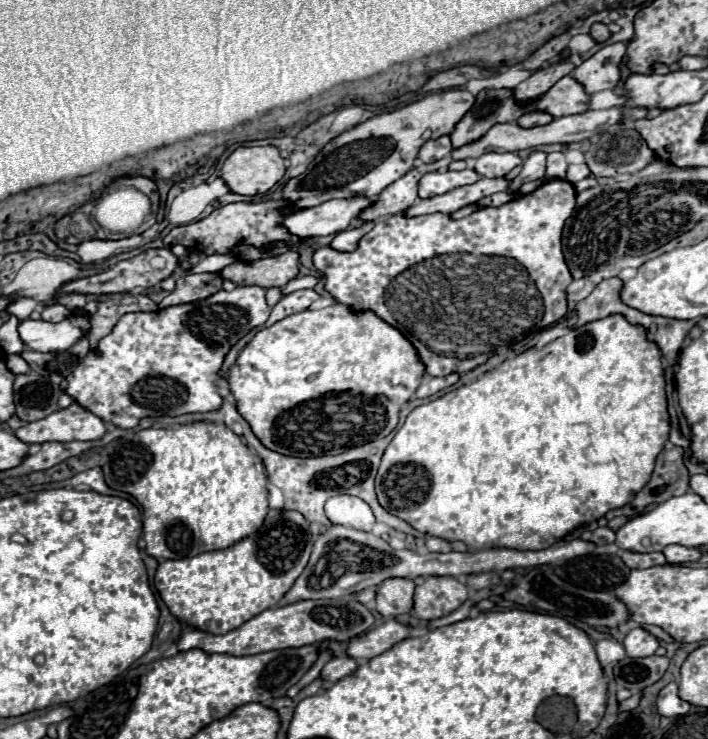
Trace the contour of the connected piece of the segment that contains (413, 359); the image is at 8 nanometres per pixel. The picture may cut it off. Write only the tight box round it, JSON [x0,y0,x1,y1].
[229,304,425,458]

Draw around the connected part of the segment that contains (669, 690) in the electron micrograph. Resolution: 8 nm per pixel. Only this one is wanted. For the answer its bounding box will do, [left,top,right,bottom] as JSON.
[657,682,691,716]

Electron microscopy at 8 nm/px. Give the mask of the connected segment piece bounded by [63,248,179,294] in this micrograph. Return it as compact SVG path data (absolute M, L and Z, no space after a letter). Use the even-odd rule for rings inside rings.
M149 248L145 252L141 252L139 256L133 256L129 260L123 260L123 262L117 262L113 268L101 272L101 274L95 274L95 276L87 276L87 278L81 278L81 280L73 280L69 284L63 286L63 292L65 294L125 294L125 292L131 292L133 288L151 288L155 284L159 284L161 280L169 278L173 274L173 270L177 268L177 258L173 256L173 252L169 248ZM151 258L163 258L165 264L163 268L153 268L151 266Z

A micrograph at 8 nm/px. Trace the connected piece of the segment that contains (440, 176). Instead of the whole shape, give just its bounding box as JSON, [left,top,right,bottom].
[419,170,479,198]

